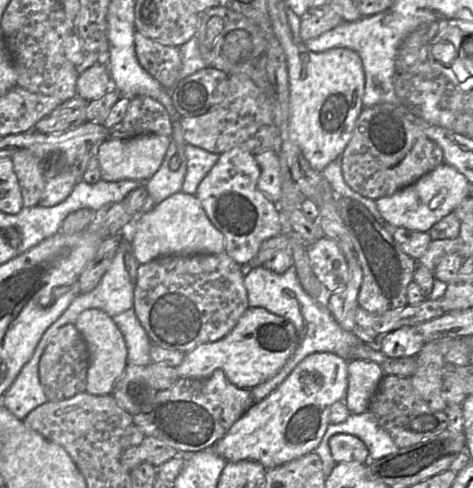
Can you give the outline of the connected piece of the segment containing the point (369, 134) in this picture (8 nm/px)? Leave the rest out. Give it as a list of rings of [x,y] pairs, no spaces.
[[[380,103],[363,108],[340,158],[343,178],[348,186],[373,200],[390,196],[413,184],[444,162],[440,146],[427,137],[416,124],[415,116],[400,103]]]

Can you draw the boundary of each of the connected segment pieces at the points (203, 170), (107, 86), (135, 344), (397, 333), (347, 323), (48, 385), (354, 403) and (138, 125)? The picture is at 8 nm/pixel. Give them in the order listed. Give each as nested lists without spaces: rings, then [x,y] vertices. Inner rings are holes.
[[[186,144],[184,146],[184,156],[186,160],[186,175],[182,192],[196,195],[199,184],[216,164],[220,154]]]
[[[105,62],[85,69],[77,80],[77,97],[87,101],[103,97],[112,88],[112,79]]]
[[[133,308],[111,317],[121,331],[126,347],[127,362],[148,366],[152,363],[150,350],[153,345]]]
[[[403,326],[387,334],[378,334],[373,346],[388,357],[400,358],[417,355],[425,343],[414,326]]]
[[[355,257],[348,262],[350,279],[346,288],[340,292],[332,293],[325,306],[333,315],[337,323],[347,332],[359,327],[355,323],[355,314],[359,307],[358,295],[363,279],[362,267]]]
[[[74,324],[58,329],[39,363],[39,379],[48,401],[62,401],[86,392],[90,356],[87,343]]]
[[[370,360],[348,361],[348,386],[344,403],[351,414],[368,410],[379,383],[386,375],[379,364]]]
[[[149,96],[131,97],[120,123],[109,129],[109,139],[129,139],[144,134],[171,137],[172,121],[165,107]]]

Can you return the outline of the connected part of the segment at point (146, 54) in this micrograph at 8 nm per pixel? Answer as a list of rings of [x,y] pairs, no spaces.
[[[136,31],[135,52],[140,65],[166,90],[175,86],[182,66],[178,47],[162,44]]]

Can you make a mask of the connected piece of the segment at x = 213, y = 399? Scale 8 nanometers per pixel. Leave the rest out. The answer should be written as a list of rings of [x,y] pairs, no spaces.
[[[216,370],[204,378],[179,378],[169,389],[159,391],[141,413],[133,416],[133,424],[138,426],[146,437],[163,440],[181,453],[194,453],[214,446],[254,403],[251,389],[235,386],[222,370]]]

